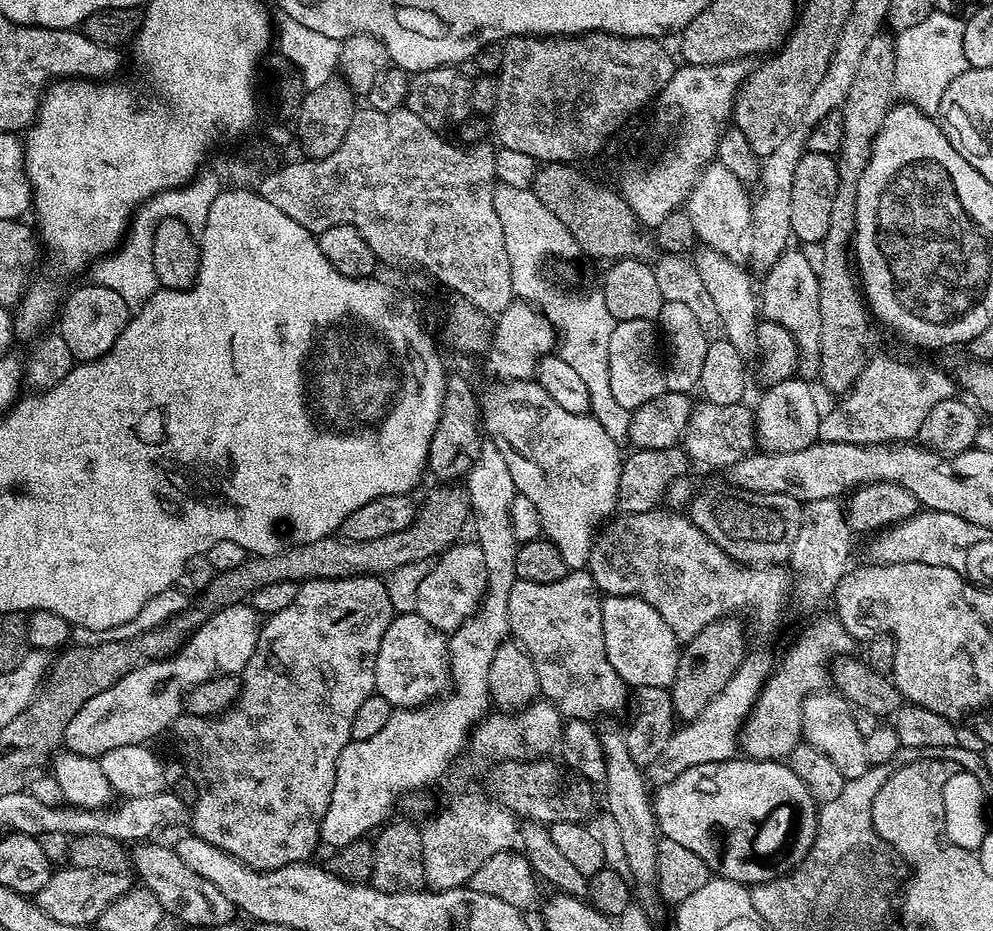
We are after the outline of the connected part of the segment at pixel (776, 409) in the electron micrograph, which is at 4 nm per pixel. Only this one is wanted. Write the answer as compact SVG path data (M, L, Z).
M793 378L767 385L763 389L760 401L754 404L756 442L763 451L786 454L794 450L806 450L806 446L817 443L822 408L816 405L807 383L807 379Z

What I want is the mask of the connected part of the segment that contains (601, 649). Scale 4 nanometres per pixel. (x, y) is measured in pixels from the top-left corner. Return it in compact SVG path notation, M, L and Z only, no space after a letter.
M569 570L566 578L558 578L558 582L543 584L516 580L514 586L510 586L508 630L511 639L530 654L538 674L540 696L553 704L564 718L591 717L592 708L596 712L620 712L624 703L630 700L628 685L622 682L622 678L618 678L618 670L614 670L614 666L610 666L610 658L606 658L606 646L602 638L601 599L600 587L587 570Z

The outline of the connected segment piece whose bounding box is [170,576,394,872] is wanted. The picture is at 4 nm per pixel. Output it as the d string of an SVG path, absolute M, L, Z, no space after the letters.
M347 576L303 581L298 594L294 594L294 602L290 602L286 610L278 610L278 614L263 621L254 654L250 654L250 662L246 662L244 667L240 681L240 697L236 699L235 704L218 716L181 714L174 721L170 737L172 736L173 742L176 743L176 752L180 755L193 786L196 787L196 805L193 808L191 805L190 808L191 835L202 838L202 842L218 846L218 850L238 858L247 868L258 868L261 872L287 864L302 864L313 859L312 851L320 844L320 823L326 814L326 806L330 806L330 794L334 790L338 754L352 739L354 713L362 707L362 702L366 702L366 698L370 698L376 691L374 670L378 646L382 646L382 634L386 634L386 626L390 626L394 615L392 596L384 583L379 576Z

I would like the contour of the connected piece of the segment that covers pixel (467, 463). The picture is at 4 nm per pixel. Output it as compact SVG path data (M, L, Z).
M449 375L448 385L444 391L444 409L438 418L438 426L434 430L434 438L430 438L430 450L428 451L427 471L437 476L440 482L460 482L468 475L468 471L474 466L474 462L480 453L482 443L482 408L478 403L478 392L468 385L464 376Z

